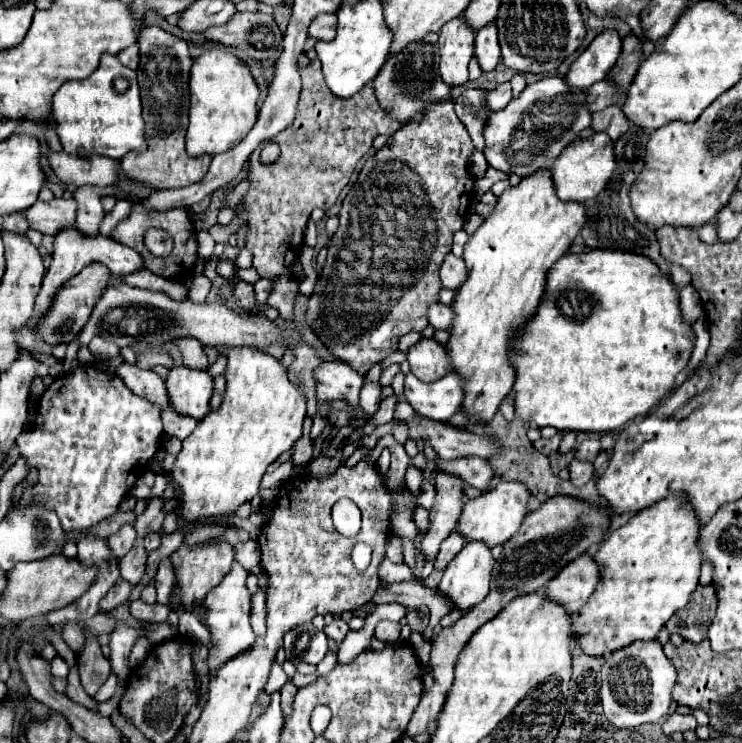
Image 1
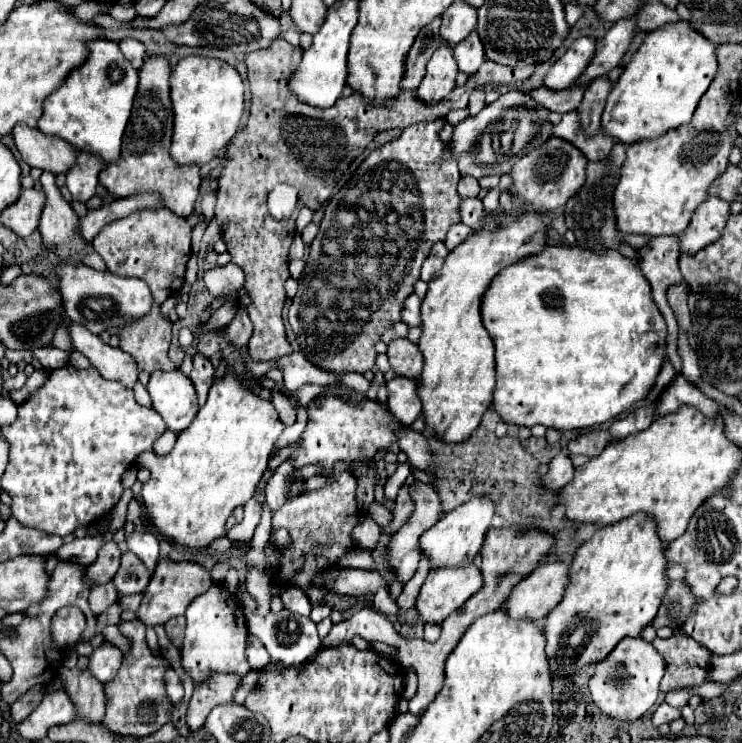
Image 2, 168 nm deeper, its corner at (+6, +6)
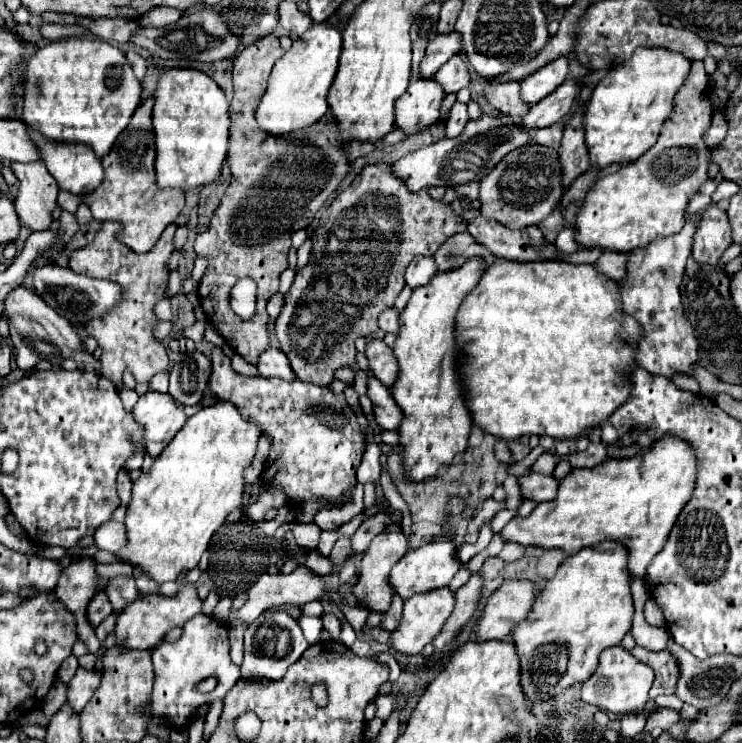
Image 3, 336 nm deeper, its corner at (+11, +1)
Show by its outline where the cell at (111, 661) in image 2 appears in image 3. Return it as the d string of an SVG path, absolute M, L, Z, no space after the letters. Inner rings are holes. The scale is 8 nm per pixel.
M79 667L75 677L67 683L67 703L75 713L81 713L81 709L89 703L97 685L101 683L99 679L101 679L101 673Z

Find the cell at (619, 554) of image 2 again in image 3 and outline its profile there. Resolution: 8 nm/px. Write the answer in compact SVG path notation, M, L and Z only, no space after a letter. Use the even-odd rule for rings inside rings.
M615 541L565 557L555 577L539 589L531 613L509 633L517 647L521 687L529 703L547 701L573 683L583 683L597 669L599 653L621 643L635 611L629 585L627 551Z

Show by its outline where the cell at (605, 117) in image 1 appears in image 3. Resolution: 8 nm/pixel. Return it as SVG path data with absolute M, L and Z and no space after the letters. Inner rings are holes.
M551 125L549 129L537 129L531 133L531 141L537 143L537 145L545 145L545 147L551 147L551 149L557 149L559 143L561 143L561 135L563 135L563 129L561 125Z

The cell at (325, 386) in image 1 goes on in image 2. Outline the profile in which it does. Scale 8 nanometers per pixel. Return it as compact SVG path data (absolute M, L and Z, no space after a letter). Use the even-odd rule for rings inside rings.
M294 352L290 356L278 358L278 368L284 370L284 386L288 390L298 390L302 384L326 386L326 384L334 384L340 378L340 374L336 372L328 372L310 364L310 360L302 352Z

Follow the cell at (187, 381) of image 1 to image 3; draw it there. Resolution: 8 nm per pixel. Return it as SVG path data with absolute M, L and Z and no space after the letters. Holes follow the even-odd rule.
M147 391L133 407L133 419L143 427L145 453L159 457L175 433L185 425L183 405L177 405L167 393Z

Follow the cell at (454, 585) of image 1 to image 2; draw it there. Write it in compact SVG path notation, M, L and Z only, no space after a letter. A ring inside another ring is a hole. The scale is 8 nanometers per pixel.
M468 564L468 566L444 566L444 568L436 568L428 574L426 582L420 588L418 600L416 600L416 608L418 608L418 620L420 622L436 622L442 624L444 618L458 610L472 594L476 594L482 588L482 572L480 568L476 568L476 564Z

